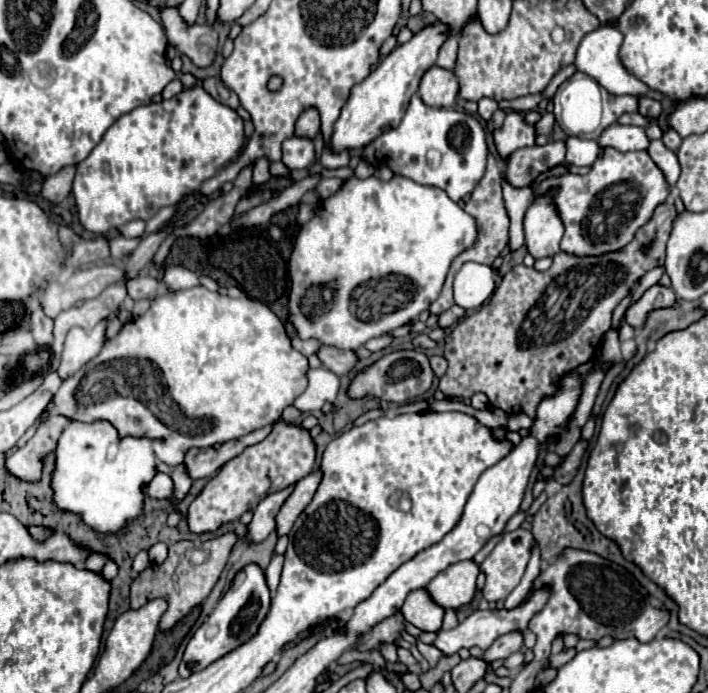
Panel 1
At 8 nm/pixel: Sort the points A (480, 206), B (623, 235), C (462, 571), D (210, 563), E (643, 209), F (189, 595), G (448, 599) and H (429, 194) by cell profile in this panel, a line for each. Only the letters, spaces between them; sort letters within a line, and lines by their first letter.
A
B E
C G
D F
H

